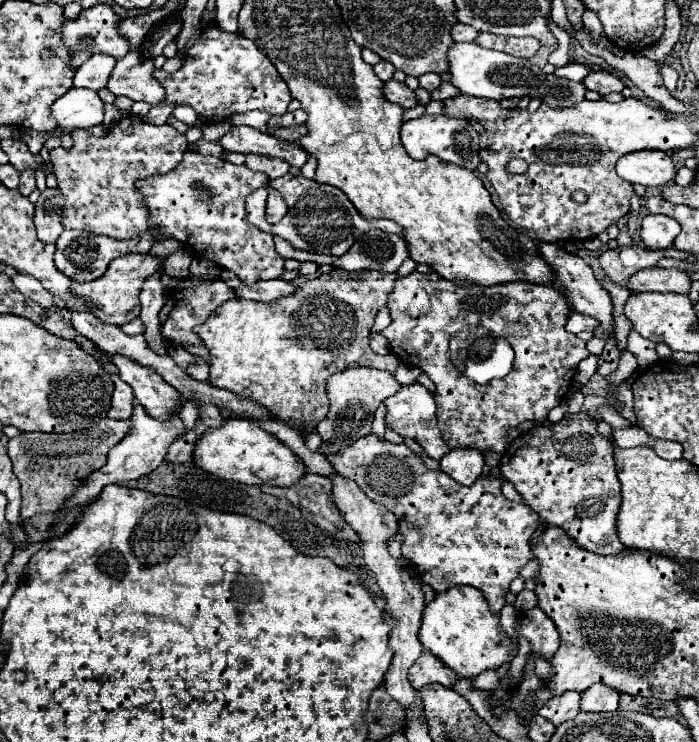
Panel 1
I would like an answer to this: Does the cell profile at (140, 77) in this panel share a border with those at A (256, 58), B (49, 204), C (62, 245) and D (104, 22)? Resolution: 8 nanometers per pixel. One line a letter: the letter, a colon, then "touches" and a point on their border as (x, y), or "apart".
A: touches (159, 83)
B: apart
C: apart
D: touches (124, 55)

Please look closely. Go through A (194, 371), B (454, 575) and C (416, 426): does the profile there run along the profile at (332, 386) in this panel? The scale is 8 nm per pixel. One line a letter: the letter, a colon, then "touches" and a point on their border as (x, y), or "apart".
A: apart
B: touches (349, 444)
C: touches (393, 394)

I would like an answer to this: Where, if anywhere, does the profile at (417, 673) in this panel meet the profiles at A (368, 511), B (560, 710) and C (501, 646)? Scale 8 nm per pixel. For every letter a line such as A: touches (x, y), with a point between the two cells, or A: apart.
A: touches (408, 671)
B: apart
C: touches (441, 661)

